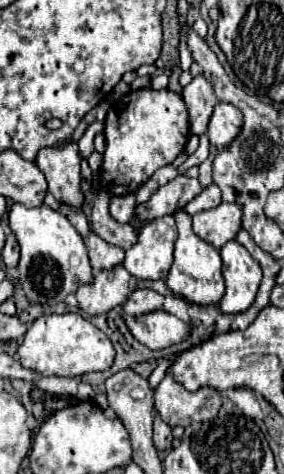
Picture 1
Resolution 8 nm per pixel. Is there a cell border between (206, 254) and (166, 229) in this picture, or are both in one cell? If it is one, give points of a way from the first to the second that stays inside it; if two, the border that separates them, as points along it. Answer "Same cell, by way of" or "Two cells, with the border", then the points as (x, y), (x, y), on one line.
Two cells, with the border (166, 280), (167, 272), (169, 272), (171, 264), (173, 263), (174, 245), (178, 236), (177, 225), (173, 215)

